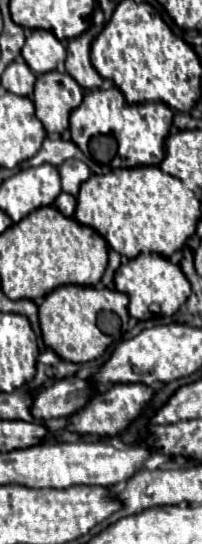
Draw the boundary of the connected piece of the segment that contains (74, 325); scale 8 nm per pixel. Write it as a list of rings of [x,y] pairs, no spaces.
[[[61,285],[45,295],[39,305],[39,321],[43,343],[51,347],[61,359],[73,363],[85,363],[103,355],[103,351],[113,343],[111,335],[105,335],[97,327],[97,315],[101,311],[113,311],[119,317],[129,317],[127,313],[129,297],[121,291],[107,287],[87,287],[87,285]]]

